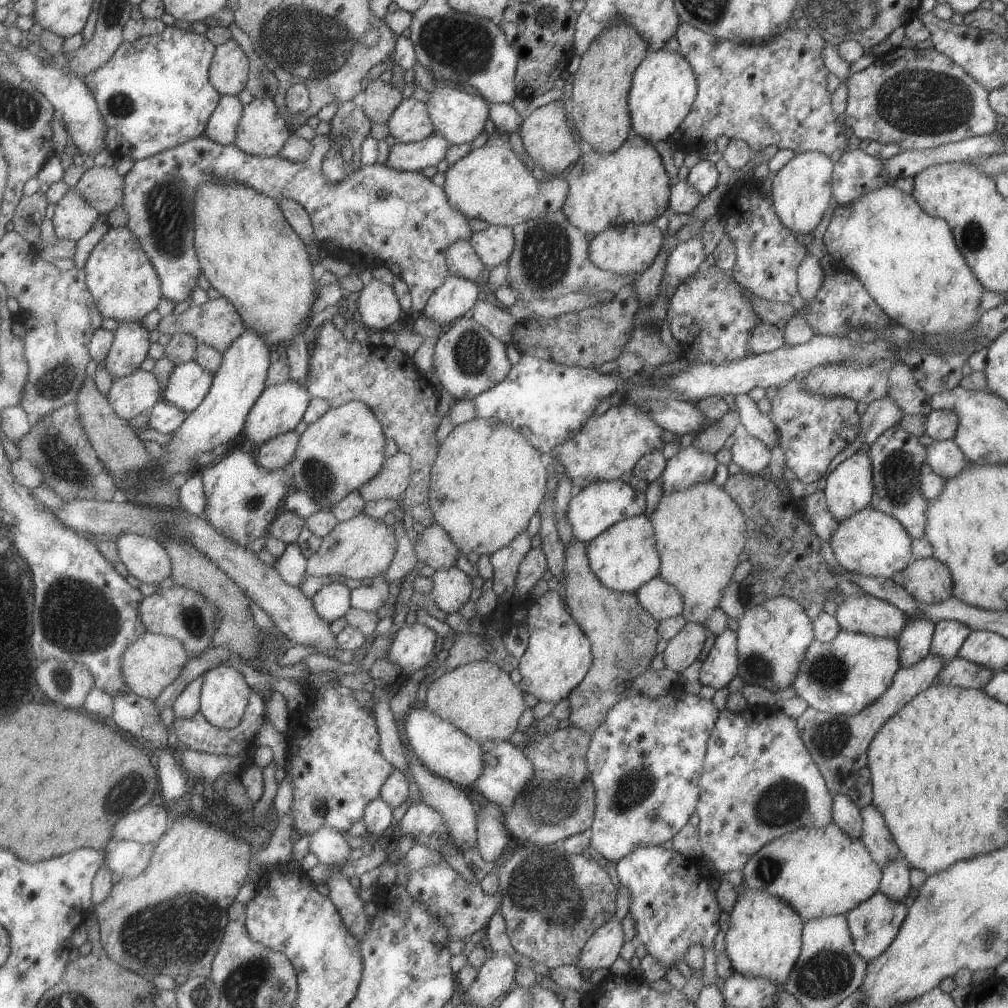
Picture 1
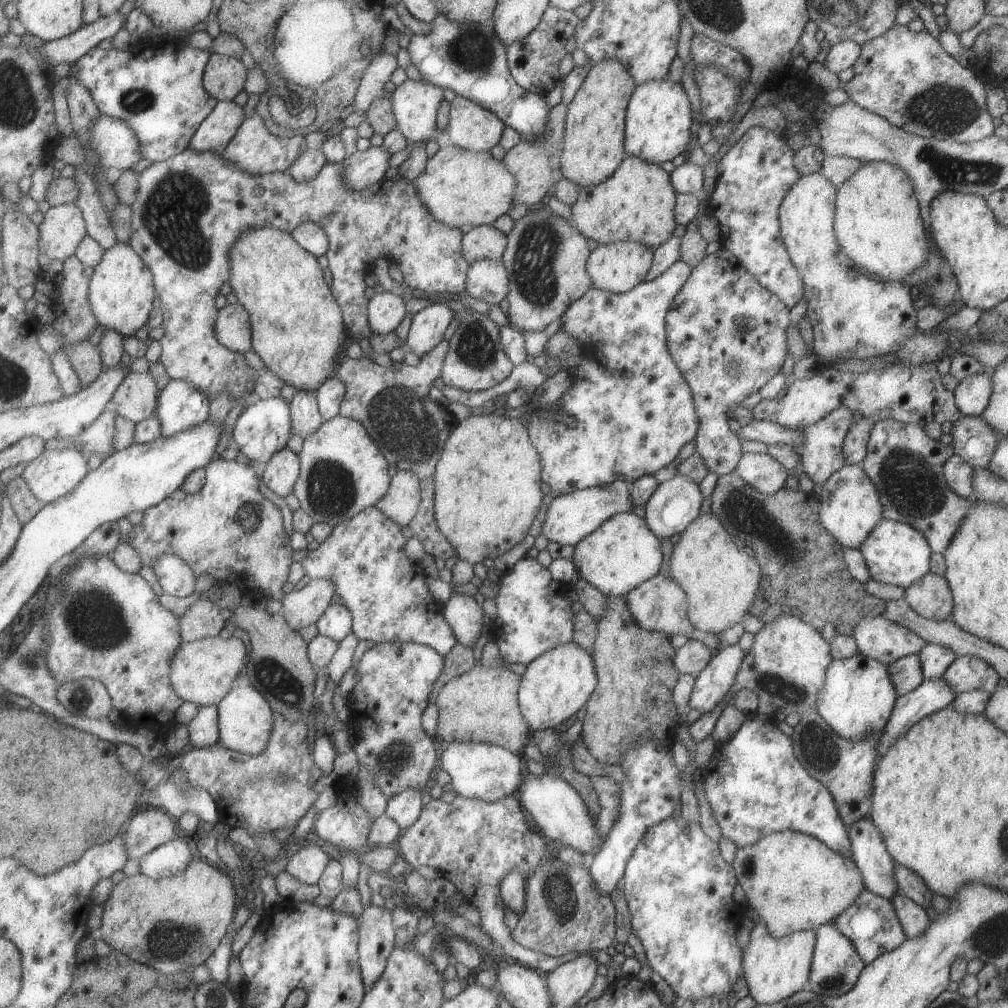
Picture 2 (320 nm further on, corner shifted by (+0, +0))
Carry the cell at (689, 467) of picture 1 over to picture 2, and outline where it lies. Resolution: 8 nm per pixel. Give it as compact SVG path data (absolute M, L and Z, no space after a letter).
M675 475L671 480L663 481L656 486L655 492L644 504L643 520L647 528L658 538L669 538L686 529L686 526L699 516L701 506L701 494L699 487L687 477Z

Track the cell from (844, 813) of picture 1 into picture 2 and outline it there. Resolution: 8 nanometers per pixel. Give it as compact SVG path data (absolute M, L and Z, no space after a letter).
M867 817L856 820L848 831L852 861L861 873L864 888L891 900L899 893L894 879L895 862L889 856L879 829Z

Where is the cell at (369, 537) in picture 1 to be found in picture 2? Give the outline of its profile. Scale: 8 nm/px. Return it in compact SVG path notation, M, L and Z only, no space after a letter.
M312 579L282 600L284 615L295 630L316 625L331 606L335 594L336 584L333 581Z

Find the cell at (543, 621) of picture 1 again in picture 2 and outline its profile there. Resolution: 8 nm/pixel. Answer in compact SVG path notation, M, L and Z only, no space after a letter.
M574 641L557 645L526 664L520 676L517 702L521 716L531 731L553 729L586 704L596 685L592 656L578 647Z

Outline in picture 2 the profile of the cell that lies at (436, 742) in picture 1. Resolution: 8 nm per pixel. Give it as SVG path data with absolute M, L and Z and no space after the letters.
M441 742L440 745L443 746L441 769L449 775L457 795L492 803L518 792L524 770L522 755L489 743Z

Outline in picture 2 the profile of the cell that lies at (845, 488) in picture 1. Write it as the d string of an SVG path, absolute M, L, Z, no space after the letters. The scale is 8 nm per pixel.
M843 465L838 468L821 485L821 491L816 496L820 502L818 517L823 528L845 549L859 549L866 536L882 518L882 506L875 485L863 472L860 465Z

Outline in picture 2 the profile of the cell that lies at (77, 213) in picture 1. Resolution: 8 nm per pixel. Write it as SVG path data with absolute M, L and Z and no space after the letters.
M76 202L51 206L40 224L40 250L47 257L64 263L76 254L87 235L85 215Z

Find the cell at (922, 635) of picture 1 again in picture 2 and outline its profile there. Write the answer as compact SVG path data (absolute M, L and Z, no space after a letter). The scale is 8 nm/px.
M918 655L898 658L886 666L897 697L911 692L924 680Z

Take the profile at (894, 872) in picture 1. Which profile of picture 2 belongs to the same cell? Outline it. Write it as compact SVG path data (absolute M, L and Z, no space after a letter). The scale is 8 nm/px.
M901 892L897 893L890 901L907 938L912 939L925 932L930 921L924 908L915 904Z

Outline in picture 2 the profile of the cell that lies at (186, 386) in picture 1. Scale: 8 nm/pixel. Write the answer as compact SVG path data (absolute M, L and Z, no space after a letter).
M172 379L161 391L157 417L162 422L163 437L170 437L187 429L202 425L210 420L210 398L192 382Z

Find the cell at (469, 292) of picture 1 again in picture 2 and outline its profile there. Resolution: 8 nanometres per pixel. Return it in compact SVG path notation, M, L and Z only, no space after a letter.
M431 303L414 315L410 335L405 350L418 358L427 354L445 338L444 332L449 327L454 312L445 304Z

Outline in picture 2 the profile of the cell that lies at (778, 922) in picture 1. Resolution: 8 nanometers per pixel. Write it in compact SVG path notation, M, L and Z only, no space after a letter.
M759 920L749 933L747 948L742 951L742 974L751 998L759 1005L770 1005L804 989L811 968L814 944L815 933L812 929L772 937L764 922Z

